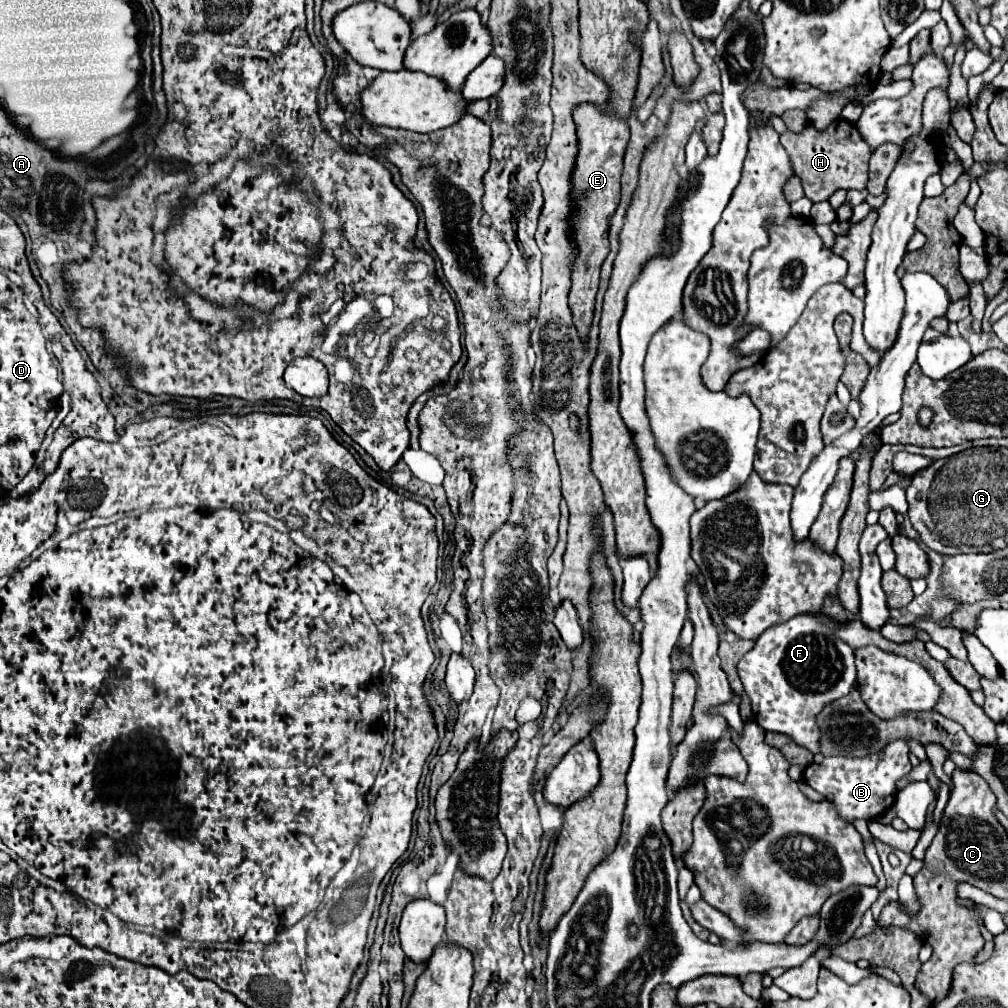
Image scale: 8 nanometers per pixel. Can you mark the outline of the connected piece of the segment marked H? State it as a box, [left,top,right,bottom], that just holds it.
[780,121,870,203]

